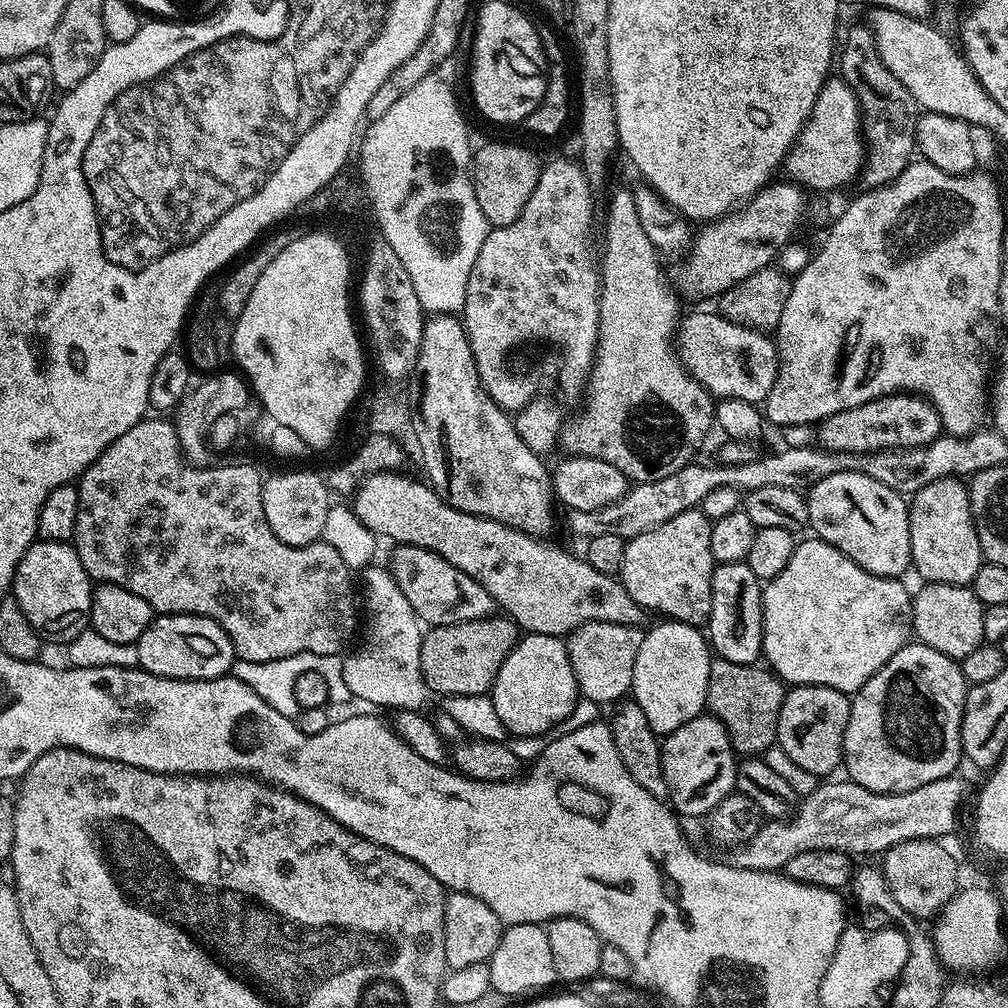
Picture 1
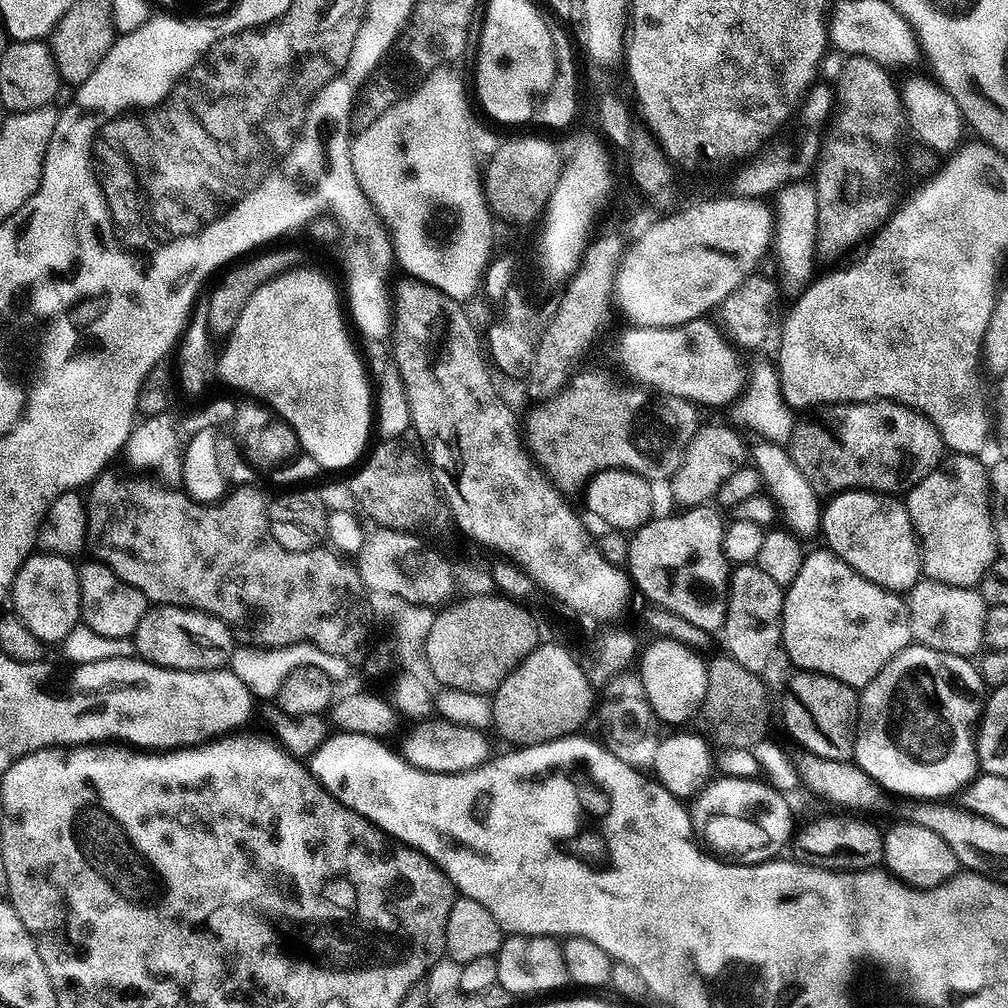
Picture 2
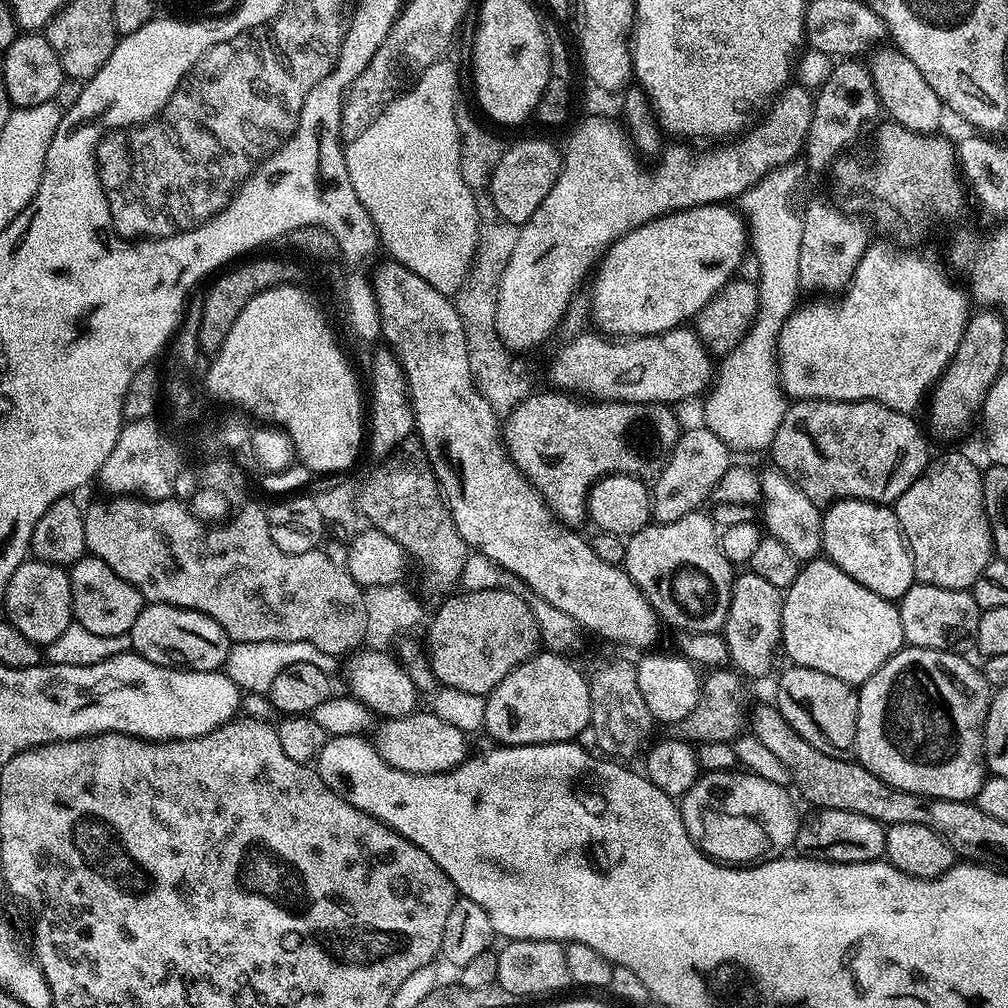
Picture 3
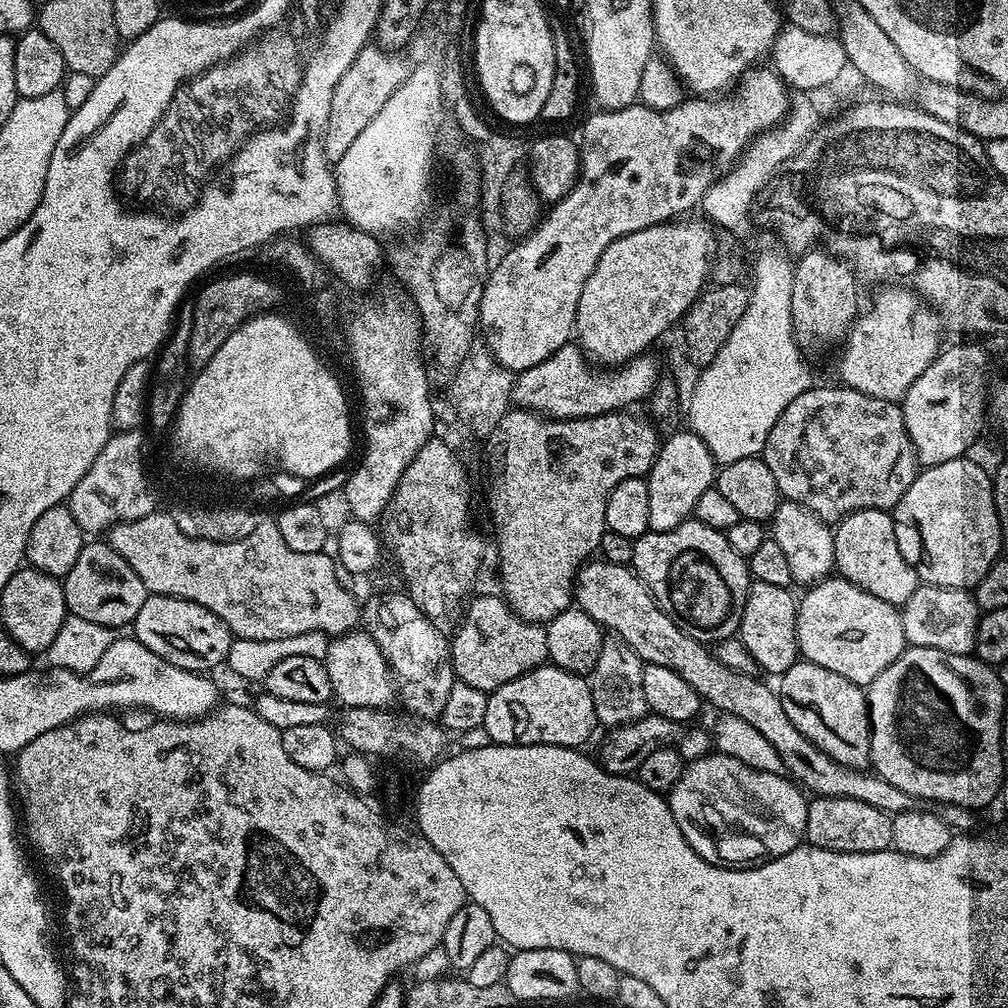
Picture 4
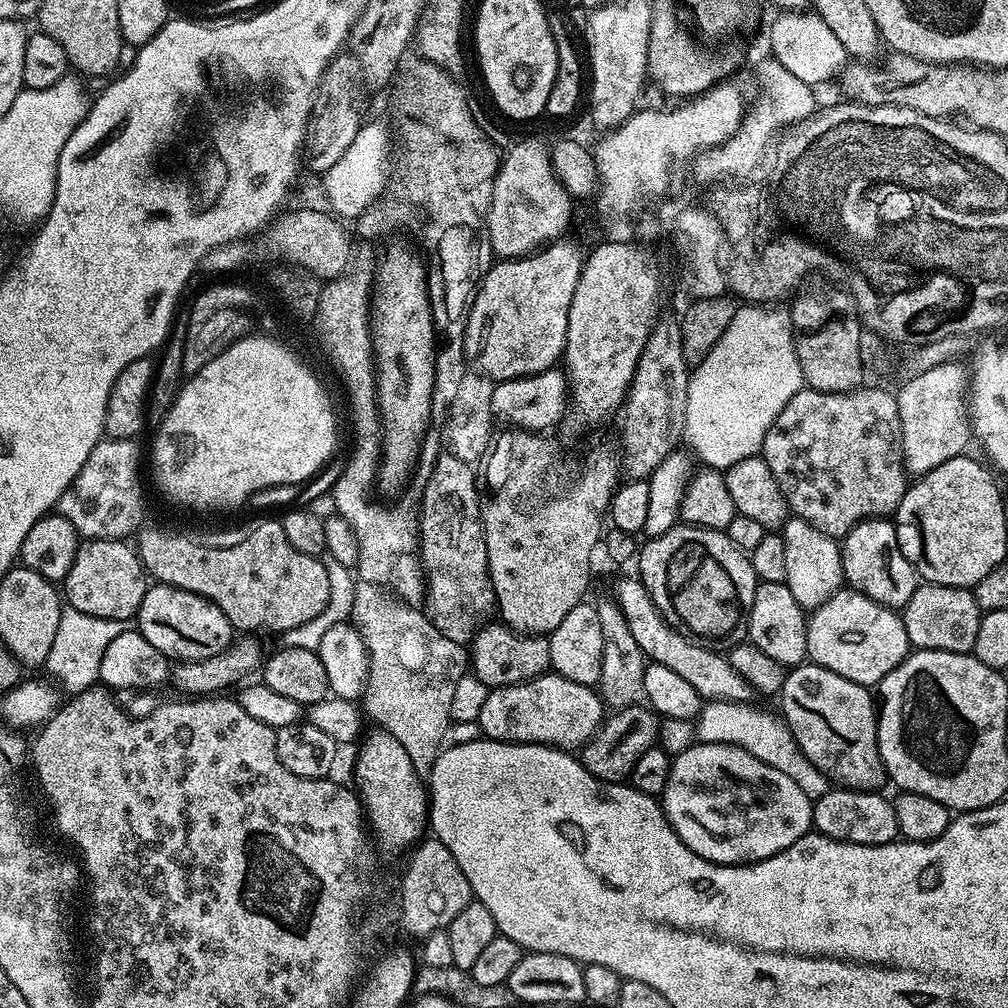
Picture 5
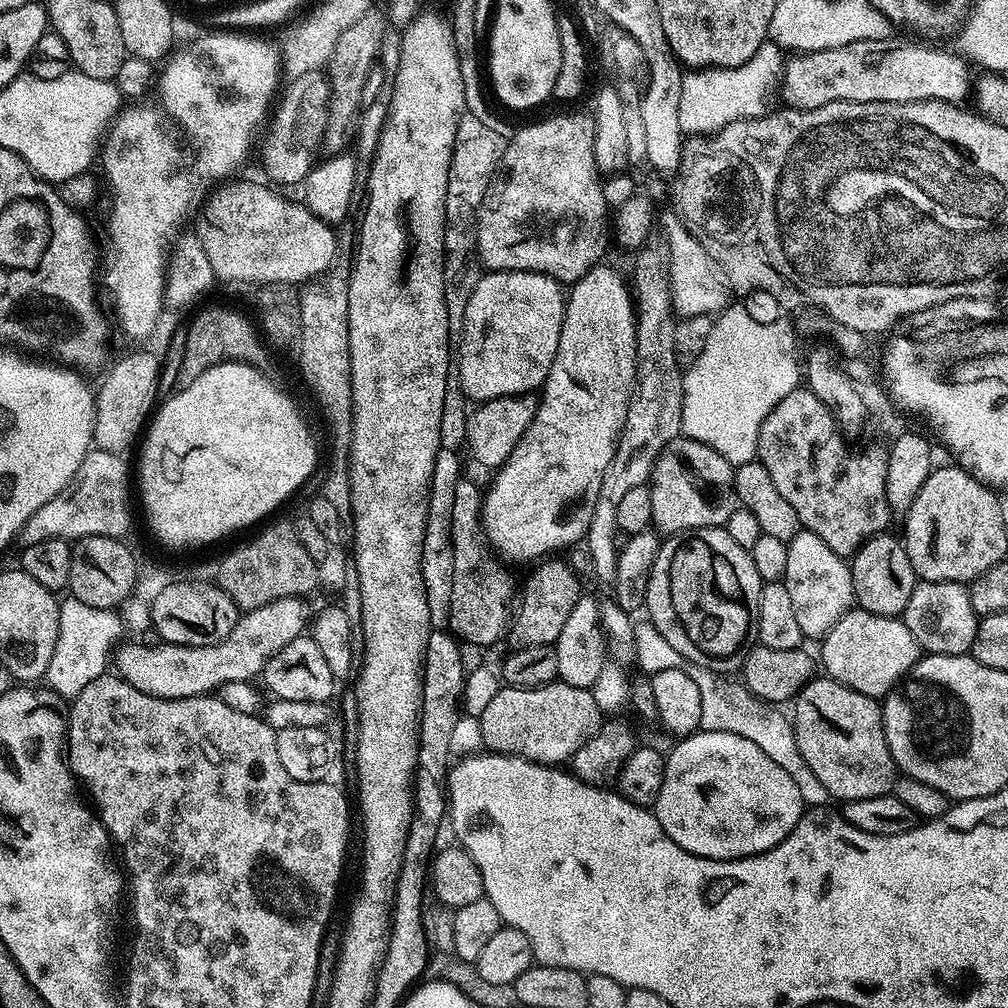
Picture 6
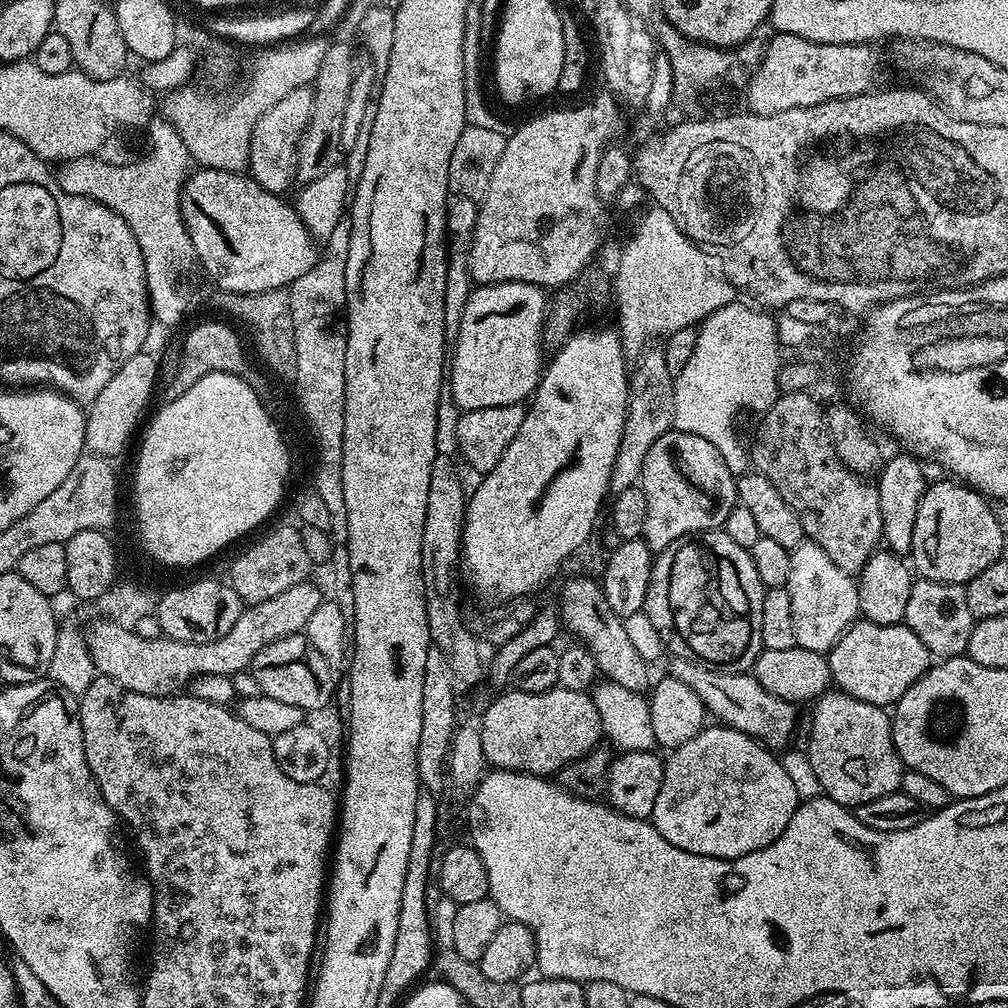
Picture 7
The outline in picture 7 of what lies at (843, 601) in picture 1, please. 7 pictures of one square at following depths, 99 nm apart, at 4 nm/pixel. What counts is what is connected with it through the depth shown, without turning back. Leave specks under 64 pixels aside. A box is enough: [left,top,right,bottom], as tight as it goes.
[827,618,930,706]

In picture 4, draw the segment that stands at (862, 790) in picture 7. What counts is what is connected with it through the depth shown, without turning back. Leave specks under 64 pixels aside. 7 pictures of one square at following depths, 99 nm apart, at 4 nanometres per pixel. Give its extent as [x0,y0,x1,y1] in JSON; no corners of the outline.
[778,658,872,770]

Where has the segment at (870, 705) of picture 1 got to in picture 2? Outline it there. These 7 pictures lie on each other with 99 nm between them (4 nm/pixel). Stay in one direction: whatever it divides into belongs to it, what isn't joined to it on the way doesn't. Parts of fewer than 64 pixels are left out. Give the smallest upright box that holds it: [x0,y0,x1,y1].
[852,642,986,802]

